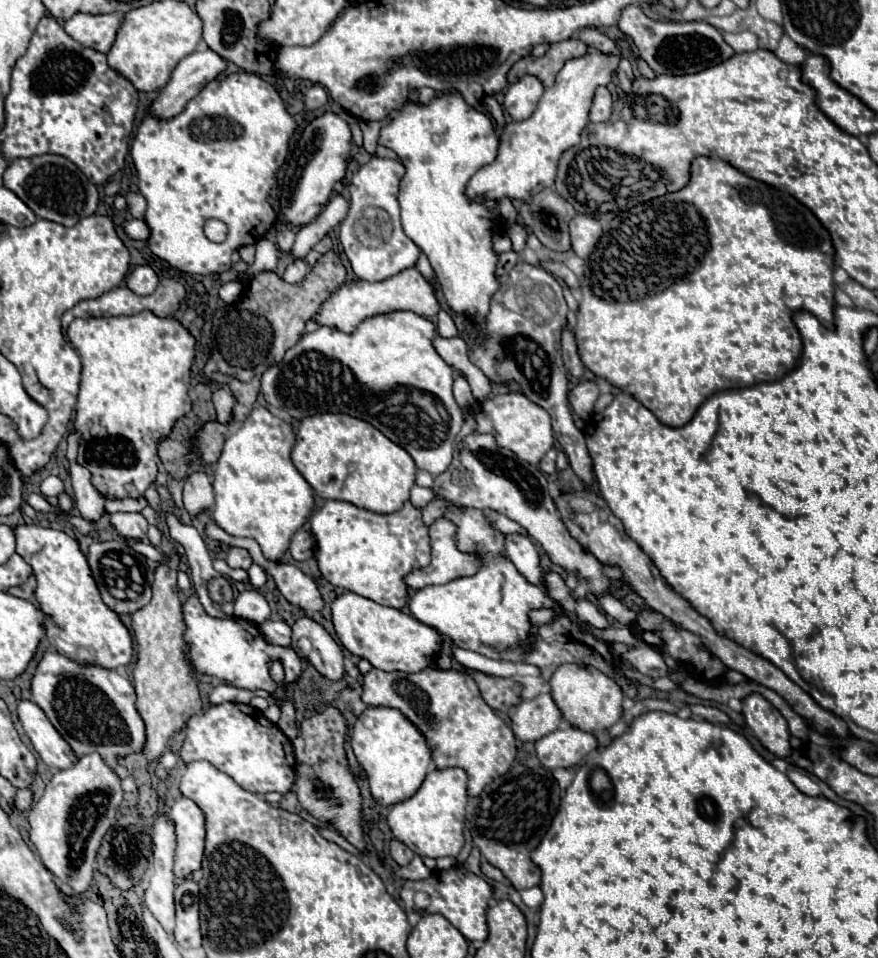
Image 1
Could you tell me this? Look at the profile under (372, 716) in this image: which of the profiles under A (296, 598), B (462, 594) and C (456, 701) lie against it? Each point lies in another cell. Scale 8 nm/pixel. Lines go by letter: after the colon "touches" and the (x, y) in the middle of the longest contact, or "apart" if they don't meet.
A: apart
B: apart
C: touches (412, 723)

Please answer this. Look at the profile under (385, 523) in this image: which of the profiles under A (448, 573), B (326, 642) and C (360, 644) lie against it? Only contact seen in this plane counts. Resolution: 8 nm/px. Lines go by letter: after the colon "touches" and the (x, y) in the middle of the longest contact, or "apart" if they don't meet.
A: touches (421, 567)
B: apart
C: touches (373, 600)

